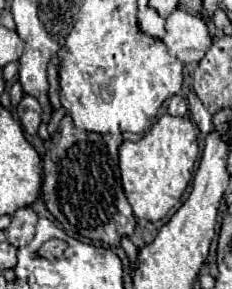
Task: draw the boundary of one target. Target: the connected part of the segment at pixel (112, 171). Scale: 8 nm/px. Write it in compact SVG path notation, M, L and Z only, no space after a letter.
M63 116L55 136L59 138L51 142L51 146L45 150L45 156L43 156L43 192L41 192L43 202L47 204L49 212L63 224L65 232L85 236L89 240L103 242L103 244L109 244L111 248L117 248L121 238L131 236L135 230L135 216L123 194L121 174L117 164L117 148L121 146L123 136L77 130L69 116Z

